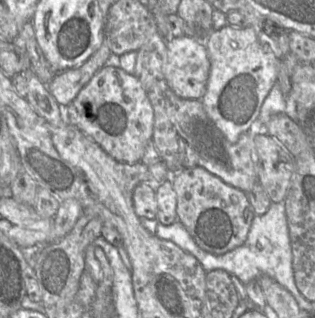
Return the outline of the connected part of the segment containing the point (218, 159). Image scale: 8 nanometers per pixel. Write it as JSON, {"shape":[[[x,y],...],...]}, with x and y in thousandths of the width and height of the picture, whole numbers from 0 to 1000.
{"shape":[[[498,97],[438,160],[422,236],[444,255],[489,349],[486,450],[543,547],[635,522],[686,550],[724,582],[790,604],[819,572],[816,475],[810,428],[787,409],[768,418],[746,450],[727,447],[657,365],[635,311],[581,311],[562,302],[524,248],[530,195],[527,126]]]}

